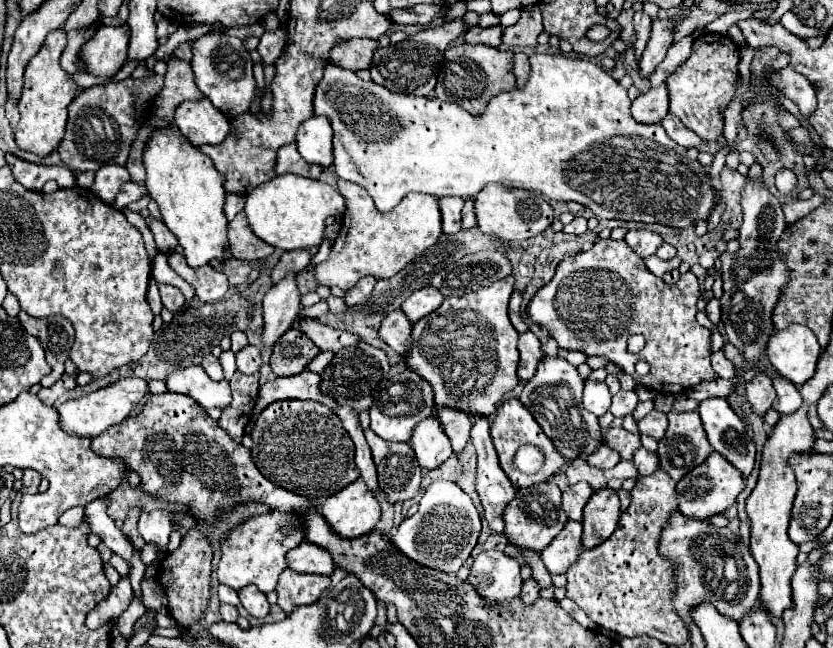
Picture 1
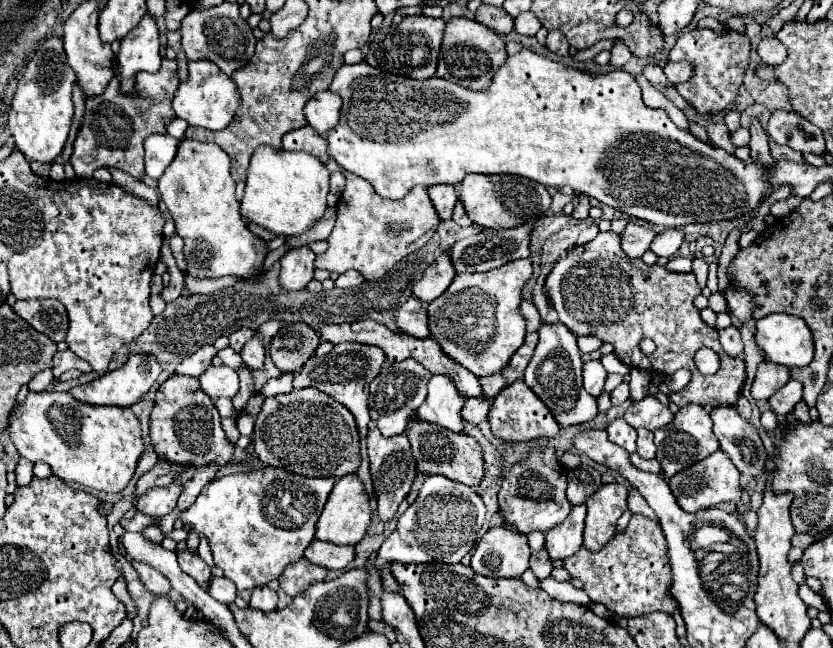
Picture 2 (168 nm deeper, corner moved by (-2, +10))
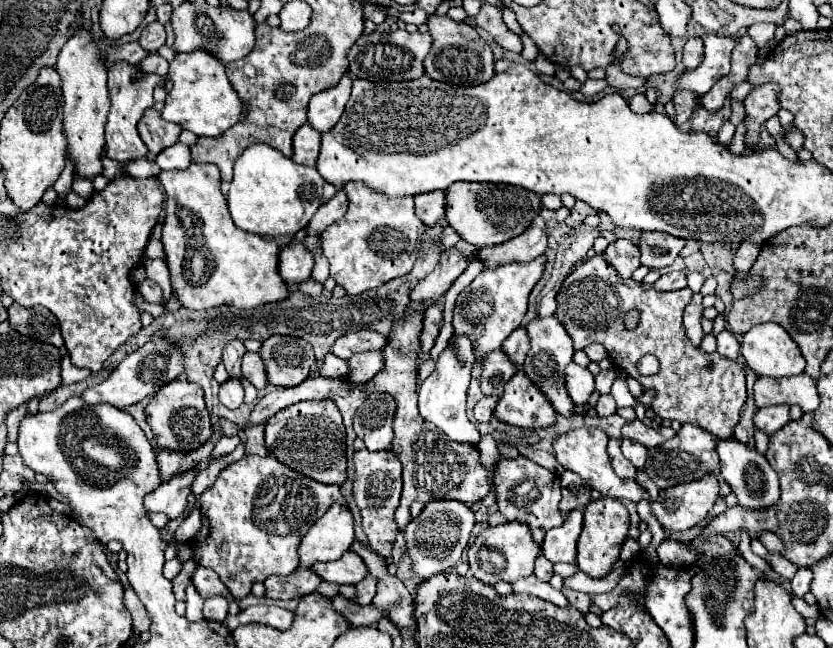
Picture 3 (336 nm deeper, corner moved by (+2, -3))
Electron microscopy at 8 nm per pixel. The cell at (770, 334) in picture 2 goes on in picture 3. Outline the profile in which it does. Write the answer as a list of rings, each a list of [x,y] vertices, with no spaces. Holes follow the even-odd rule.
[[[761,323],[743,335],[741,355],[749,369],[765,377],[799,375],[805,359],[797,343],[777,323]]]

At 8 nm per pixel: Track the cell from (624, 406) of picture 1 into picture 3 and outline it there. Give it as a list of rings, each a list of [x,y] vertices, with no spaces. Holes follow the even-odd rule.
[[[607,393],[607,395],[601,395],[601,397],[599,397],[599,401],[597,401],[595,409],[599,411],[599,415],[601,415],[601,417],[609,417],[611,413],[615,413],[617,405],[615,405],[615,399]]]

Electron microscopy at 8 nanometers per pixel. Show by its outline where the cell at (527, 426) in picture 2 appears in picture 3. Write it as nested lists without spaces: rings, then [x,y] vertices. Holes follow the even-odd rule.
[[[519,369],[511,381],[505,385],[505,391],[495,407],[495,415],[511,425],[517,427],[549,427],[555,423],[555,409],[553,405],[549,405],[549,401],[545,401],[545,393],[541,393],[533,381],[529,381],[529,377],[525,377],[525,371]]]

